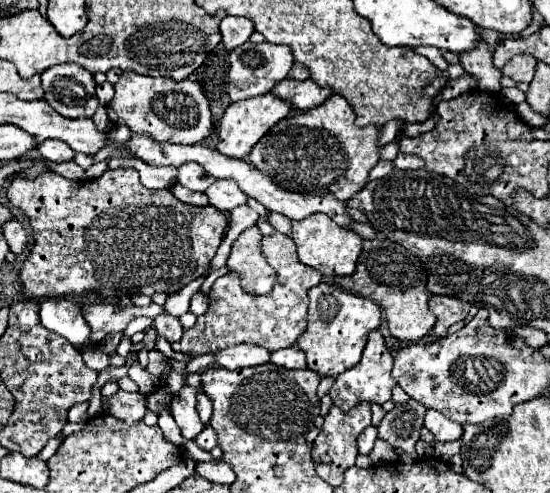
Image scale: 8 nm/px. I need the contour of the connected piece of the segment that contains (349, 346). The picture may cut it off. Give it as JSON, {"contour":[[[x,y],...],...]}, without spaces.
{"contour":[[[320,283],[308,291],[310,309],[306,317],[306,331],[296,345],[306,355],[308,369],[320,377],[338,377],[358,363],[358,351],[364,349],[368,333],[380,327],[380,307],[362,295],[352,295],[336,285]]]}

